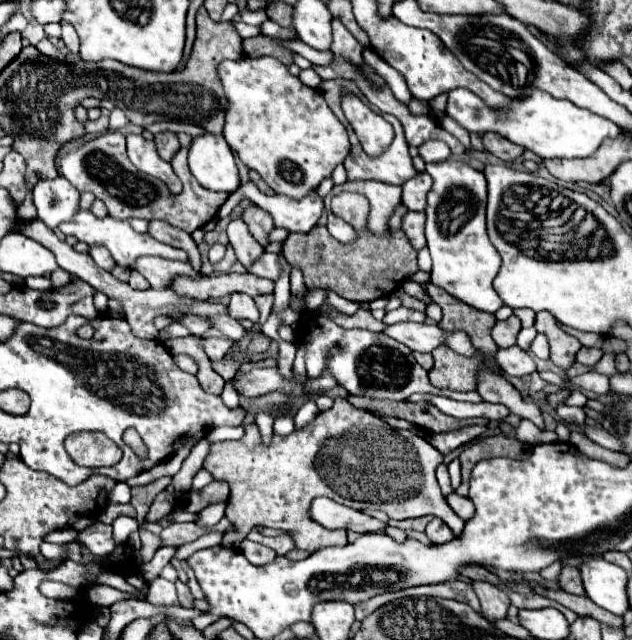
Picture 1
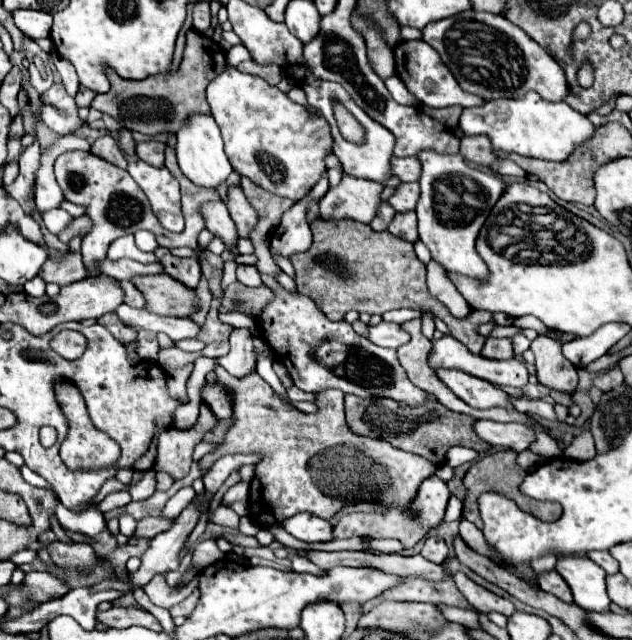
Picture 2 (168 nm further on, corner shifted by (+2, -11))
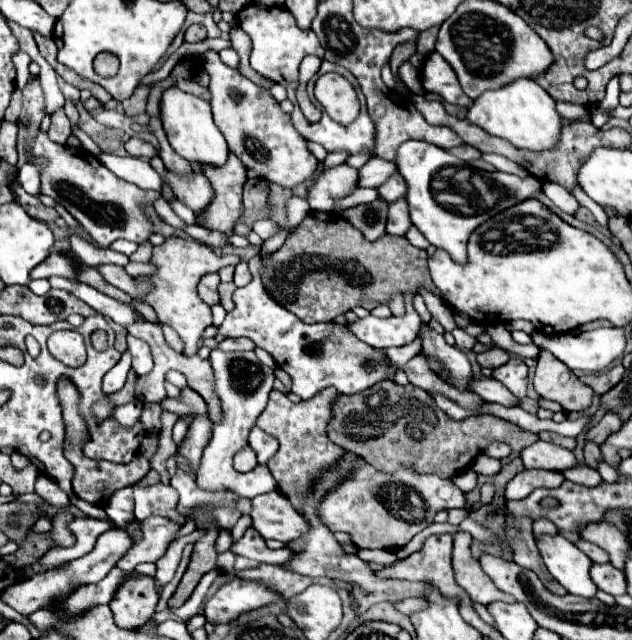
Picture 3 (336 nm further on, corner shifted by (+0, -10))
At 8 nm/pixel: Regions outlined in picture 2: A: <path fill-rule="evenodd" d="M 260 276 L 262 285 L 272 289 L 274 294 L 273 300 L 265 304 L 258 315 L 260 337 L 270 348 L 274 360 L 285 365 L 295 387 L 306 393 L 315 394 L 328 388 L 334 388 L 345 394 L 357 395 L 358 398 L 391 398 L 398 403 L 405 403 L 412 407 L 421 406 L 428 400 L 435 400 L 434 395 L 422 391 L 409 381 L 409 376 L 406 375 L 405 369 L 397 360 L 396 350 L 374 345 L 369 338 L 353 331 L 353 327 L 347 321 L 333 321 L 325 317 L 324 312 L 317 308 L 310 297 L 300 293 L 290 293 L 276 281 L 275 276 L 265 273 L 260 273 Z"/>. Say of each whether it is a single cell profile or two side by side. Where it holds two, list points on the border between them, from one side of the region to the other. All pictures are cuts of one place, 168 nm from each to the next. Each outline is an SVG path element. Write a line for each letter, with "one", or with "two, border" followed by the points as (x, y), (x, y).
A: one

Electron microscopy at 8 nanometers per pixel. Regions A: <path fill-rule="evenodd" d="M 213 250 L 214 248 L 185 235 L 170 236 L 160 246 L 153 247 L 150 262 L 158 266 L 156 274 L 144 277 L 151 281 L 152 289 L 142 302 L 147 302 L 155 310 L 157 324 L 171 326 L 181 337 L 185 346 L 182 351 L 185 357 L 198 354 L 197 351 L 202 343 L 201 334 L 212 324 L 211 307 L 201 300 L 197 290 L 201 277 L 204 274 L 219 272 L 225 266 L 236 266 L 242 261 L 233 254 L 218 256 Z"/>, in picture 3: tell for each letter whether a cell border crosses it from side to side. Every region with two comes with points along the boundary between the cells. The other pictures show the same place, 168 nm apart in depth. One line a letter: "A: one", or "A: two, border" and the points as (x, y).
A: one

